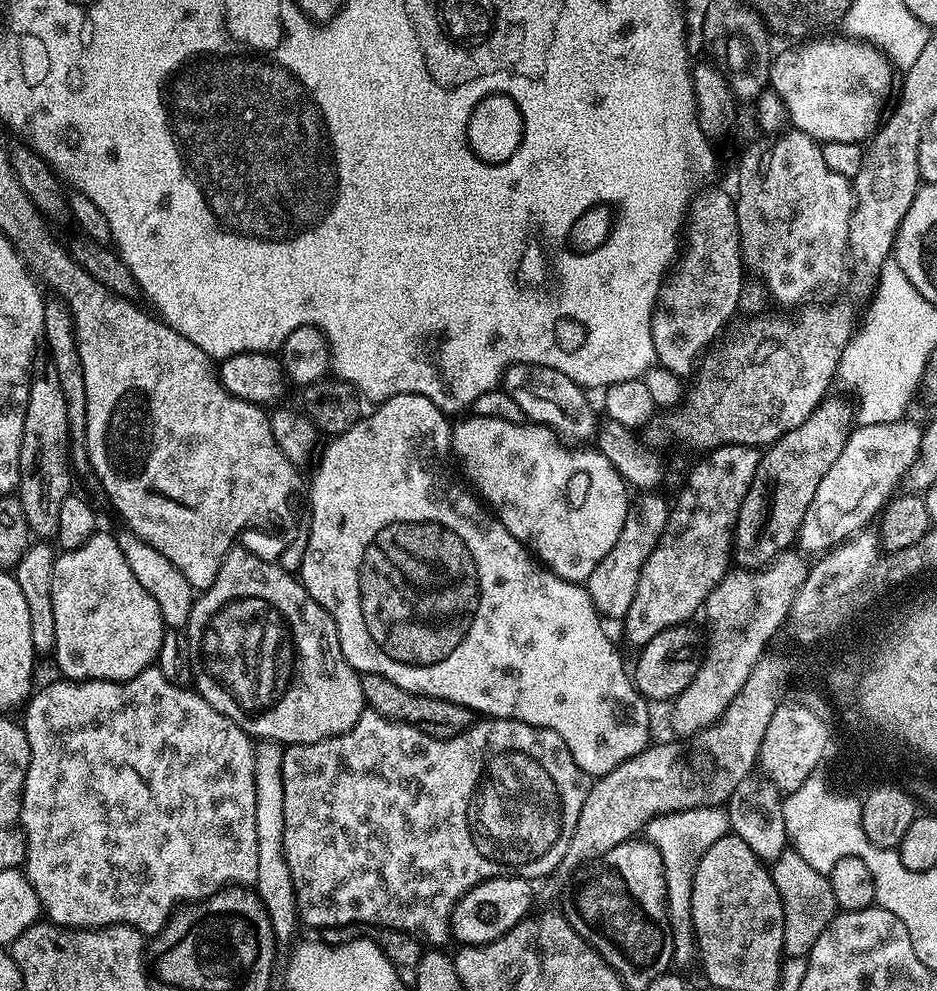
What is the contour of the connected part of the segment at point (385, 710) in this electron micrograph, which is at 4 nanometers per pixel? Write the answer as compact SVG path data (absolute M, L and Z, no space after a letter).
M380 674L361 675L360 685L364 703L371 711L387 720L414 726L418 730L422 730L422 734L430 734L435 740L449 740L470 730L473 726L474 713L472 709L462 706L458 702L450 702L437 696L427 696L421 692L411 692Z

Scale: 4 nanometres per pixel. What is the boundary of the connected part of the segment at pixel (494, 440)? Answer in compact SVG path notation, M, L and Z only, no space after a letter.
M471 414L465 415L460 419L464 418L465 420L455 421L452 429L452 452L454 456L460 459L460 464L464 467L465 474L468 475L469 481L467 480L467 483L474 489L475 495L485 505L494 509L494 515L502 522L502 526L506 526L506 530L510 530L510 534L514 534L514 538L518 538L518 542L522 542L524 547L545 568L549 568L555 576L560 576L563 580L573 582L587 582L590 574L594 574L594 566L598 566L598 562L602 558L606 558L606 554L610 554L610 546L614 546L614 542L618 542L618 534L622 534L622 526L626 522L626 514L630 503L630 495L628 496L628 492L630 493L629 485L624 483L623 478L618 474L618 470L614 470L610 458L606 458L592 446L589 446L589 448L567 448L563 444L565 441L545 424L534 424L531 422L515 424L514 422L506 422L498 418L482 418Z

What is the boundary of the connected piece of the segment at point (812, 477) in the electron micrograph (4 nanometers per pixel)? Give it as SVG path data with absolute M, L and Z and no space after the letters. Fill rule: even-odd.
M829 394L802 426L794 426L794 430L778 438L761 455L756 480L772 484L772 501L768 504L768 521L761 526L760 537L735 545L734 560L740 563L737 565L741 569L759 570L797 543L806 510L810 510L810 502L814 502L814 493L818 491L818 482L826 478L826 470L830 470L838 454L842 454L842 446L846 446L853 427L854 420L851 415L848 417L847 402Z

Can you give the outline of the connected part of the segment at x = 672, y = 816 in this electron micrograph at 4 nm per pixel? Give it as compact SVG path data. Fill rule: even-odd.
M723 807L685 808L684 811L668 812L664 816L656 816L646 825L647 839L655 845L664 859L664 880L668 883L668 917L672 919L672 937L674 950L672 963L677 969L684 967L697 957L698 943L692 928L692 906L686 898L692 895L692 877L690 868L684 865L684 856L698 858L718 838L729 835L728 816ZM648 832L648 833L647 833Z

